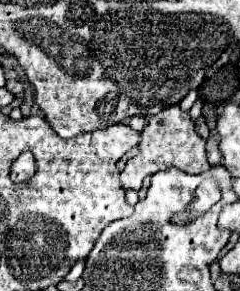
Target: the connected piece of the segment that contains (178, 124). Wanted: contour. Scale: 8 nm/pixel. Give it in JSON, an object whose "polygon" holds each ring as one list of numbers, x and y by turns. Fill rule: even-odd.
{"polygon":[[171,105,169,109,161,109,161,113,153,117,145,117,147,125,141,131,141,141,139,141,139,153,127,161,125,171,119,175,121,187,123,189,141,189,141,183,147,175,153,175,161,169,177,167,185,173,201,173,207,171,211,165,205,155,205,139,195,131,195,121,189,117,189,113,181,111,179,105]]}

